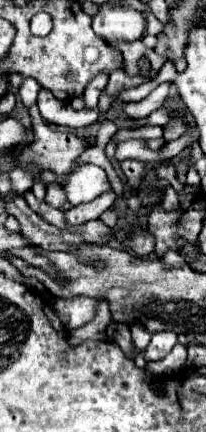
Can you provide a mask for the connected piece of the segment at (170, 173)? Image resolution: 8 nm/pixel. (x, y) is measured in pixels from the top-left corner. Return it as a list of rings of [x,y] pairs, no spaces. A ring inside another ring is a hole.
[[[171,160],[159,162],[158,168],[154,168],[154,171],[157,177],[167,180],[177,192],[184,189],[185,186],[176,178],[176,170]]]

